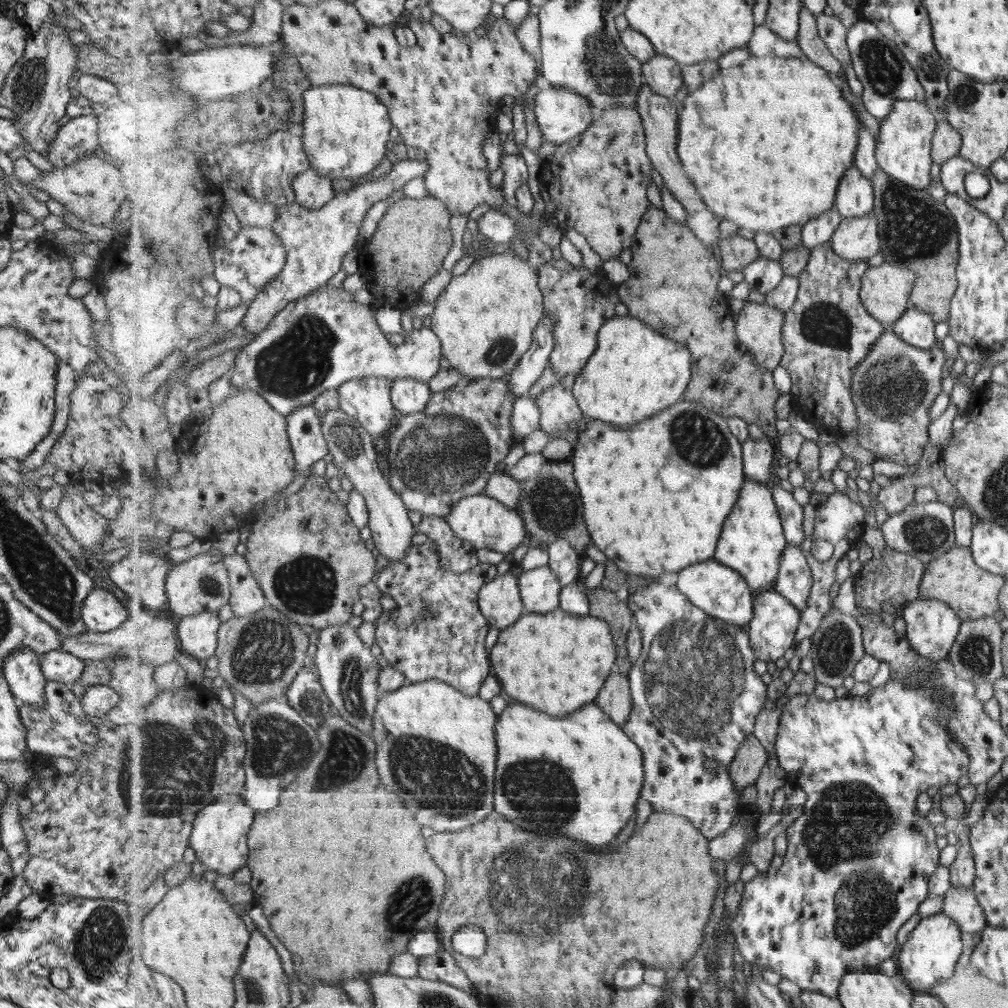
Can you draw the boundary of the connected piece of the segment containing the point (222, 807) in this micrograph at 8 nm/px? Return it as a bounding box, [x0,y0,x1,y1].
[190,793,255,876]

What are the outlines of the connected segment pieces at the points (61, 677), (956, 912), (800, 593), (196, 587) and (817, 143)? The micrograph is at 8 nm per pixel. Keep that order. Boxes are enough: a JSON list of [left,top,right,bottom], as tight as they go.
[[39,650,83,685],[941,887,986,934],[774,544,813,610],[166,551,232,618],[677,55,861,233]]

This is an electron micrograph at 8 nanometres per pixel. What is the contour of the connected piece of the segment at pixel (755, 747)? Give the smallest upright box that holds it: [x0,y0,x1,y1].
[729,733,768,791]

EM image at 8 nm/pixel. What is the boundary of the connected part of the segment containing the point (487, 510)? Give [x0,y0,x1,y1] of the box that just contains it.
[446,494,529,555]

